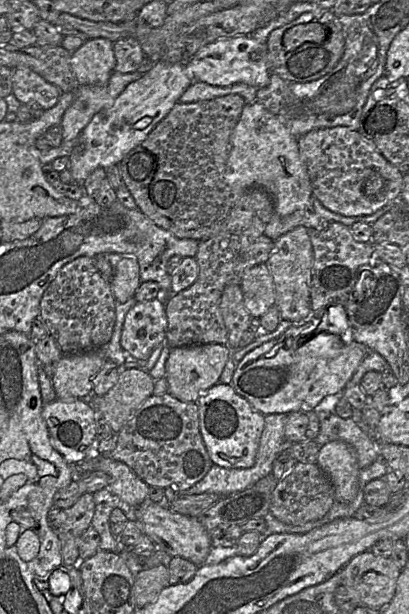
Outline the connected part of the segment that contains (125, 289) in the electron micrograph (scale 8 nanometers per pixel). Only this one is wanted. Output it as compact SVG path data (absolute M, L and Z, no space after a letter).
M121 255L114 269L111 289L116 302L124 303L134 295L141 284L140 267L133 255Z

